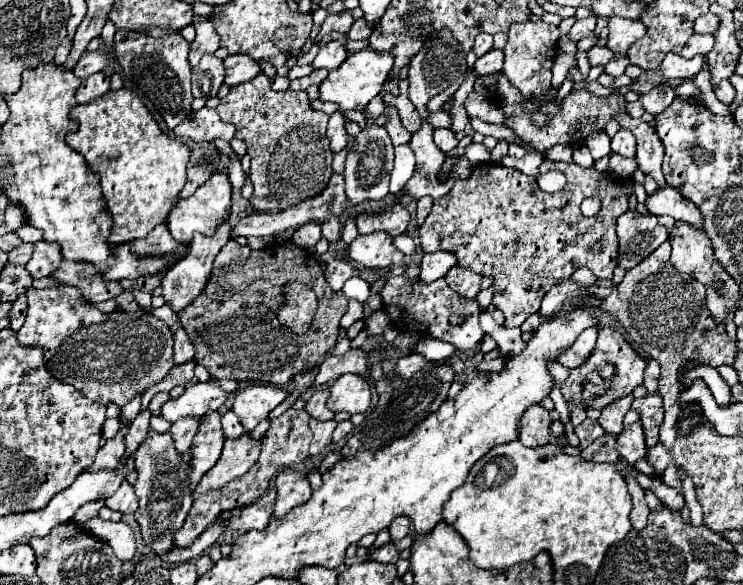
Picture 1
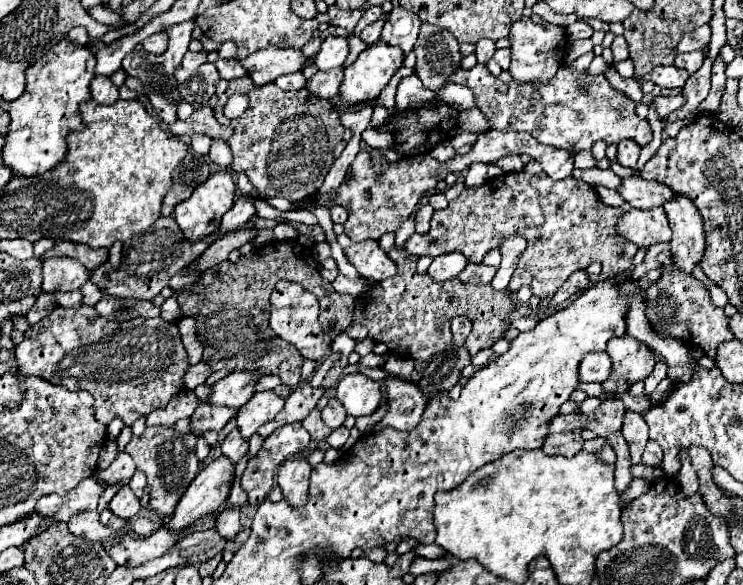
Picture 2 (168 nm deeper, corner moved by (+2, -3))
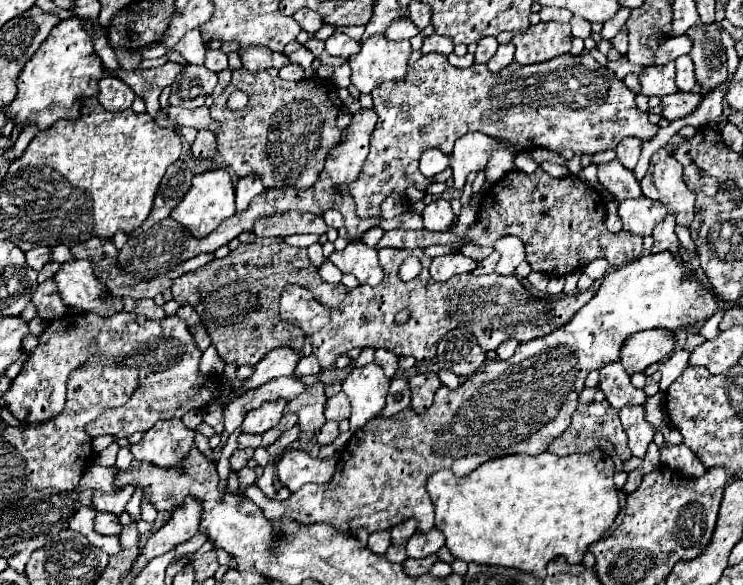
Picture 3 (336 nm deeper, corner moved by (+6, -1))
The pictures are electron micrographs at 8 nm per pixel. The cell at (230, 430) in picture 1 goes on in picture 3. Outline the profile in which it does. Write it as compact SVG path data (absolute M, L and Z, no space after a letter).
M237 449L235 453L233 453L233 457L231 457L231 469L233 471L239 471L239 469L243 469L245 465L247 465L247 461L253 457L253 453L255 453L255 449Z

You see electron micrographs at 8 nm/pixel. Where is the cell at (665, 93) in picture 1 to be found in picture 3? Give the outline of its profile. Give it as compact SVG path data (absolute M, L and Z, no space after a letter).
M673 93L667 95L665 99L661 99L663 105L663 117L669 121L675 121L679 117L687 117L689 113L693 113L701 103L701 95L695 93Z

